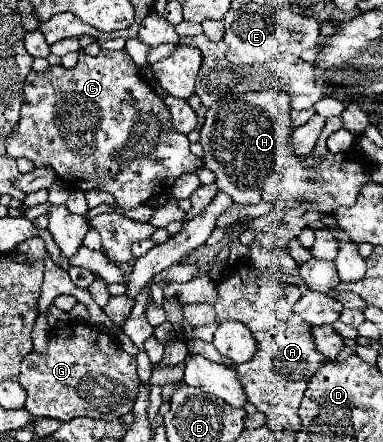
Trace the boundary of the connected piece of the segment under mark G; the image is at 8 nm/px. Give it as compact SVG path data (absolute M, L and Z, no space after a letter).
M76 321L64 323L60 329L54 329L48 339L48 353L40 355L32 351L22 363L18 381L28 393L26 411L32 417L50 417L62 423L74 417L92 417L92 419L112 421L130 413L140 387L140 379L136 373L136 357L124 353L118 347L118 343L112 339L114 337L98 331L96 327L90 327L86 323L76 323Z

